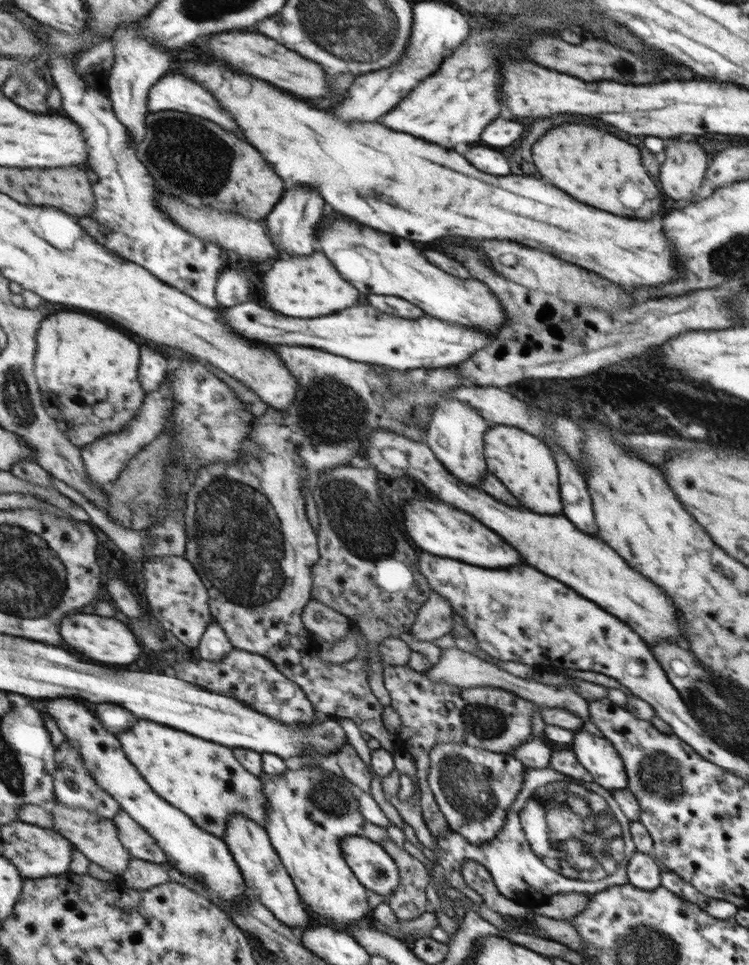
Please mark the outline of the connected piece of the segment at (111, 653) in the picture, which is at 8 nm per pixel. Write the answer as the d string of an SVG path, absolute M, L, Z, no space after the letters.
M77 614L77 626L75 626L75 616L69 616L69 620L65 620L63 628L61 628L67 644L71 648L77 646L75 652L81 654L89 654L89 658L97 660L97 662L105 662L105 664L133 664L137 662L145 648L143 644L137 640L137 636L133 634L133 630L117 620L117 618L103 618L97 614Z

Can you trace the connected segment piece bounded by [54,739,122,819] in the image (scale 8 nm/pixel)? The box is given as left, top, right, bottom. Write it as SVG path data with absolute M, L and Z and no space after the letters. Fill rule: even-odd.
M65 739L65 742L56 749L57 771L54 776L56 788L55 796L61 803L69 807L81 807L89 809L101 817L113 819L116 814L122 811L119 801L115 800L113 795L105 791L97 783L97 779L88 770L85 765L85 759L81 755L81 749L77 747L77 741Z

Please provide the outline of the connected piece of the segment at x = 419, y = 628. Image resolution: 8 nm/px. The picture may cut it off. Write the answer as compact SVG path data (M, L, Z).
M433 591L429 600L425 600L423 606L416 612L416 620L408 634L415 639L431 641L451 633L454 624L451 612L451 603L439 593Z

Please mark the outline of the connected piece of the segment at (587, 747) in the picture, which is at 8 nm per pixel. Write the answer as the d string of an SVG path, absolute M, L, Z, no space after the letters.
M576 729L570 744L570 751L575 753L576 760L580 766L592 774L592 781L595 784L602 786L609 792L628 788L628 776L625 772L623 761L612 741L591 731L587 732L585 729Z

